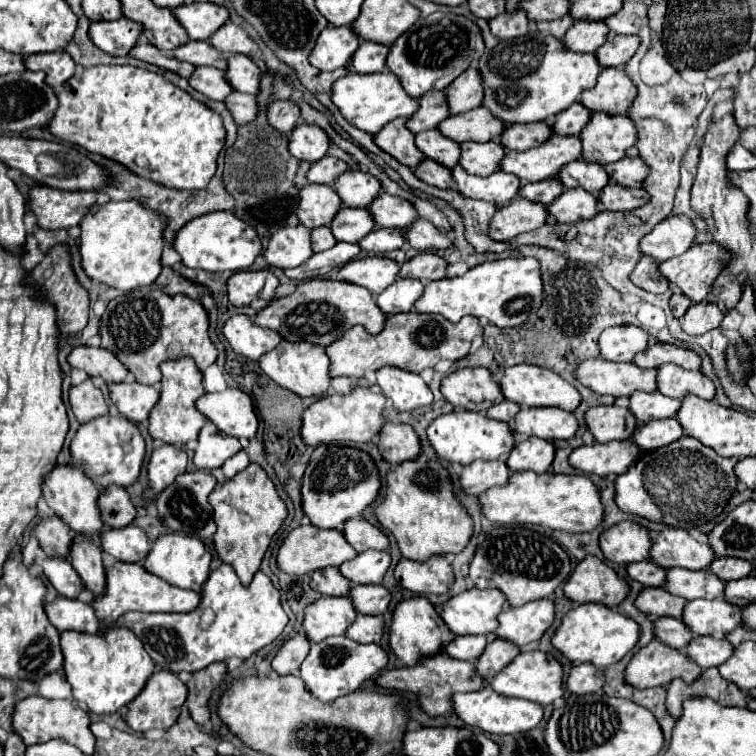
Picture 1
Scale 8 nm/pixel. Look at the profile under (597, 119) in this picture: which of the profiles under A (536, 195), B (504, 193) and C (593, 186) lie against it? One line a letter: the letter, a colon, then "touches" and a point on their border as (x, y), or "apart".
A: apart
B: apart
C: touches (593, 161)

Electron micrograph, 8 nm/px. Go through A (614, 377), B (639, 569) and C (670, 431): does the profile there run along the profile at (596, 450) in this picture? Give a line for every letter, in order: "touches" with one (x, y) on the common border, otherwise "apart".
A: apart
B: apart
C: touches (637, 444)

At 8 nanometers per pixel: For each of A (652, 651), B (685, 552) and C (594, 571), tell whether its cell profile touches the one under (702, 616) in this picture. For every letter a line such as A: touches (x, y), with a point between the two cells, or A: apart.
A: apart
B: apart
C: apart

